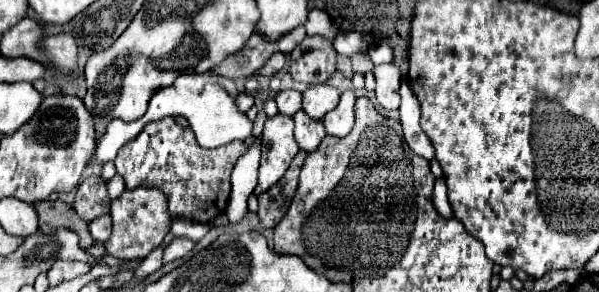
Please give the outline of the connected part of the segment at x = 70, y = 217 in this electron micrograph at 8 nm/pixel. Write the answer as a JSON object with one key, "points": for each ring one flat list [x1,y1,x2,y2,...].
{"points":[[43,200,35,202,35,212,39,216,39,230,41,232,53,232,59,226,71,226,79,234,79,244,83,250,87,250,93,244,93,238,87,230,87,222,77,218,77,212,71,210,69,204,61,200]]}

